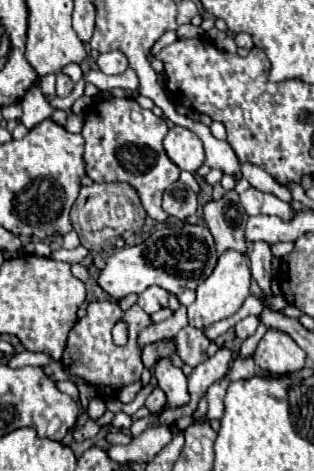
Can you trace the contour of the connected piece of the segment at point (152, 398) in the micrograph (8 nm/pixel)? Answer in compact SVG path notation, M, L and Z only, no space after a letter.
M155 387L155 389L151 391L151 395L147 397L147 401L145 401L145 407L147 407L149 411L153 411L153 413L159 413L165 403L167 403L165 393L163 393L159 387Z

